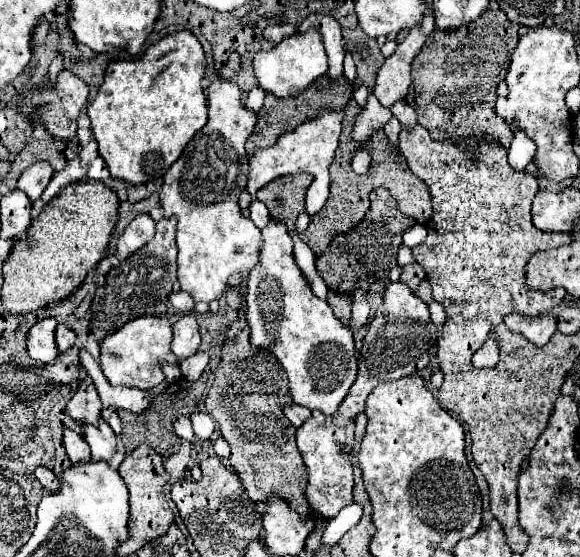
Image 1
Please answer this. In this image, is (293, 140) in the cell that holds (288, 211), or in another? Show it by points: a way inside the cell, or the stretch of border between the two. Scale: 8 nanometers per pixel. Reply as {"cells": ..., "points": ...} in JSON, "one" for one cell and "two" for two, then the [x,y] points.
{"cells":"two","points":[[271,218],[268,207],[256,195],[264,185],[278,177],[301,172],[311,173],[314,179]]}

